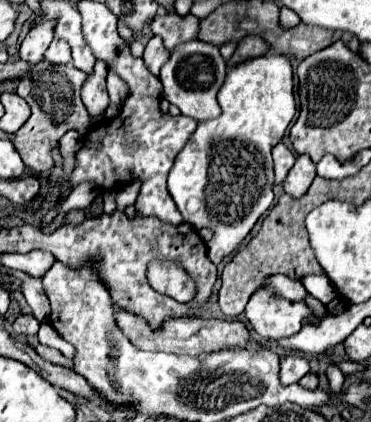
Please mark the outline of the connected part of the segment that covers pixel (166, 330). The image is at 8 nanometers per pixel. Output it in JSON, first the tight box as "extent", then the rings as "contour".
{"extent":[119,311,249,355],"contour":[[[119,311],[119,327],[131,339],[131,343],[143,351],[163,351],[173,355],[203,355],[221,349],[233,349],[247,345],[249,331],[241,321],[219,321],[219,319],[173,319],[163,321],[161,329],[147,325],[143,317],[127,311]]]}

